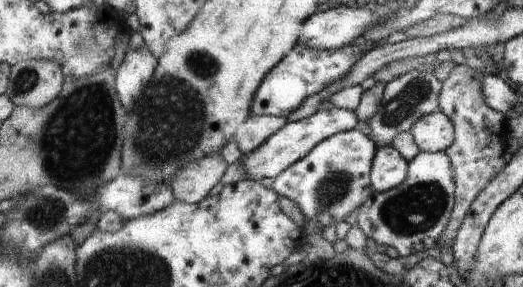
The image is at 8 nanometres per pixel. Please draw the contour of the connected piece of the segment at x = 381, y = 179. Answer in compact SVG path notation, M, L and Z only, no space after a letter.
M380 147L373 163L374 191L385 192L400 186L408 177L408 169L409 162L394 147Z

